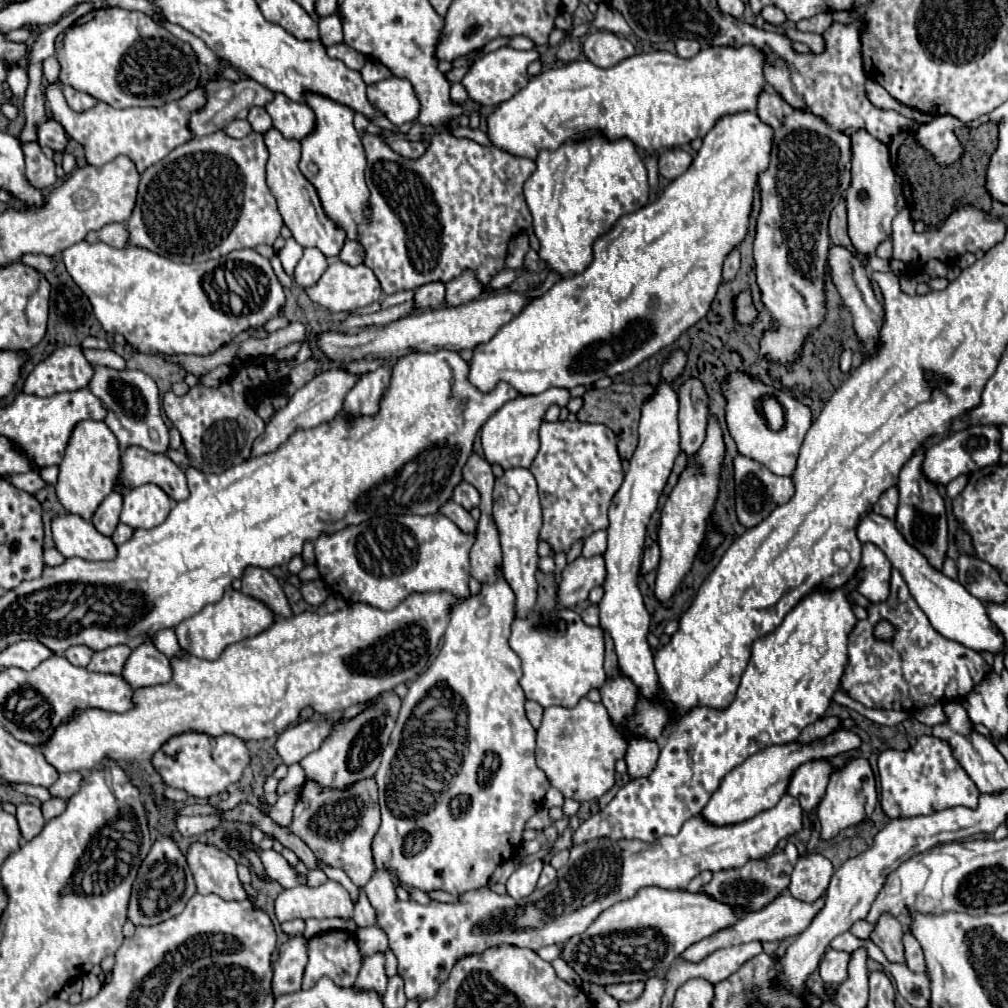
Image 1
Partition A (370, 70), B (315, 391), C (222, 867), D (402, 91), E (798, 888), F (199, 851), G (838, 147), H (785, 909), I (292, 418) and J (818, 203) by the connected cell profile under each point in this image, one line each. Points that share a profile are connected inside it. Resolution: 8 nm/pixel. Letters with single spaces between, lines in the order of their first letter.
A
B I
C F
D
E
G J
H

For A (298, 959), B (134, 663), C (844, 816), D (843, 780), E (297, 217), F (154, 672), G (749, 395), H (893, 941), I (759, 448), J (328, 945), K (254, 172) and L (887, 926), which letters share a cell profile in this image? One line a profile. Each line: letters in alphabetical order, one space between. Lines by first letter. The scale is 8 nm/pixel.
A
B F
C D
E
G I
H L
J
K

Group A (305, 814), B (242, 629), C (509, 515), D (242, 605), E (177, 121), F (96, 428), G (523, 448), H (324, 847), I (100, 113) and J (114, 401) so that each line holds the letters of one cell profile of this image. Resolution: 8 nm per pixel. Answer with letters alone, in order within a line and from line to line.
A H
B D
C
E I
F
G
J

